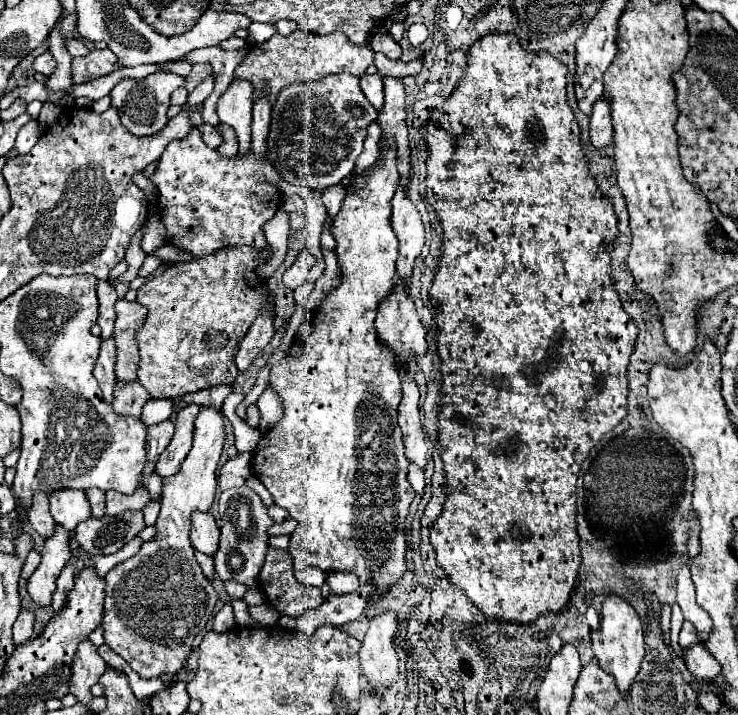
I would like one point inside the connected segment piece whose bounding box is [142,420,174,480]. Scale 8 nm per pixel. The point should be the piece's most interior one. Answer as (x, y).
(159, 436)

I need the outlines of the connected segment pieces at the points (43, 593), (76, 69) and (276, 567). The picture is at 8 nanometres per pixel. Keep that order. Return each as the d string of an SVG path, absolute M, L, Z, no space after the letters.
M56 526L54 536L50 536L42 550L42 562L38 570L28 580L28 594L30 598L40 606L46 608L52 602L52 594L56 590L56 580L70 560L70 548L68 548L68 536L70 532L62 526Z
M92 50L84 58L74 58L72 60L72 74L74 82L84 84L90 80L96 80L100 76L106 76L114 70L118 70L118 58L114 58L112 50Z
M270 546L258 580L266 600L284 616L298 618L308 608L316 608L324 602L318 588L306 588L296 580L288 550L274 550Z

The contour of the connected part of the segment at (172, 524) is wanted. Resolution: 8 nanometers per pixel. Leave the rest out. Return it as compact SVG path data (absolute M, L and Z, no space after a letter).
M200 408L192 450L176 476L164 480L162 508L154 524L156 536L138 554L106 574L106 614L102 620L106 644L122 656L140 678L160 678L170 686L186 666L194 638L204 630L218 600L202 574L190 544L192 512L208 512L216 494L216 466L224 446L224 420L218 410Z

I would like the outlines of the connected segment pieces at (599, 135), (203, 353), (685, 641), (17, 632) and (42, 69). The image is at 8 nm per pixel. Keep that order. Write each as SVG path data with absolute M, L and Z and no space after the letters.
M598 100L590 116L590 142L594 148L604 148L610 144L610 140L612 140L610 106L604 100Z
M232 246L230 250L218 250L218 254L166 268L160 276L152 278L138 290L136 300L148 308L146 324L136 334L140 346L138 380L152 398L184 396L202 388L232 384L236 380L236 342L240 344L260 310L272 306L268 300L268 284L258 272L266 262L268 258L260 258L260 252L254 250L254 246Z
M684 622L684 624L682 624L682 630L680 630L678 644L686 648L686 646L692 646L692 644L696 644L696 642L700 642L700 640L698 640L698 636L696 636L696 630L694 630L692 622Z
M22 610L18 620L14 622L14 646L20 646L30 640L34 626L34 614L30 610Z
M44 52L40 56L36 56L34 60L34 70L40 74L52 74L56 70L56 60L50 52Z

